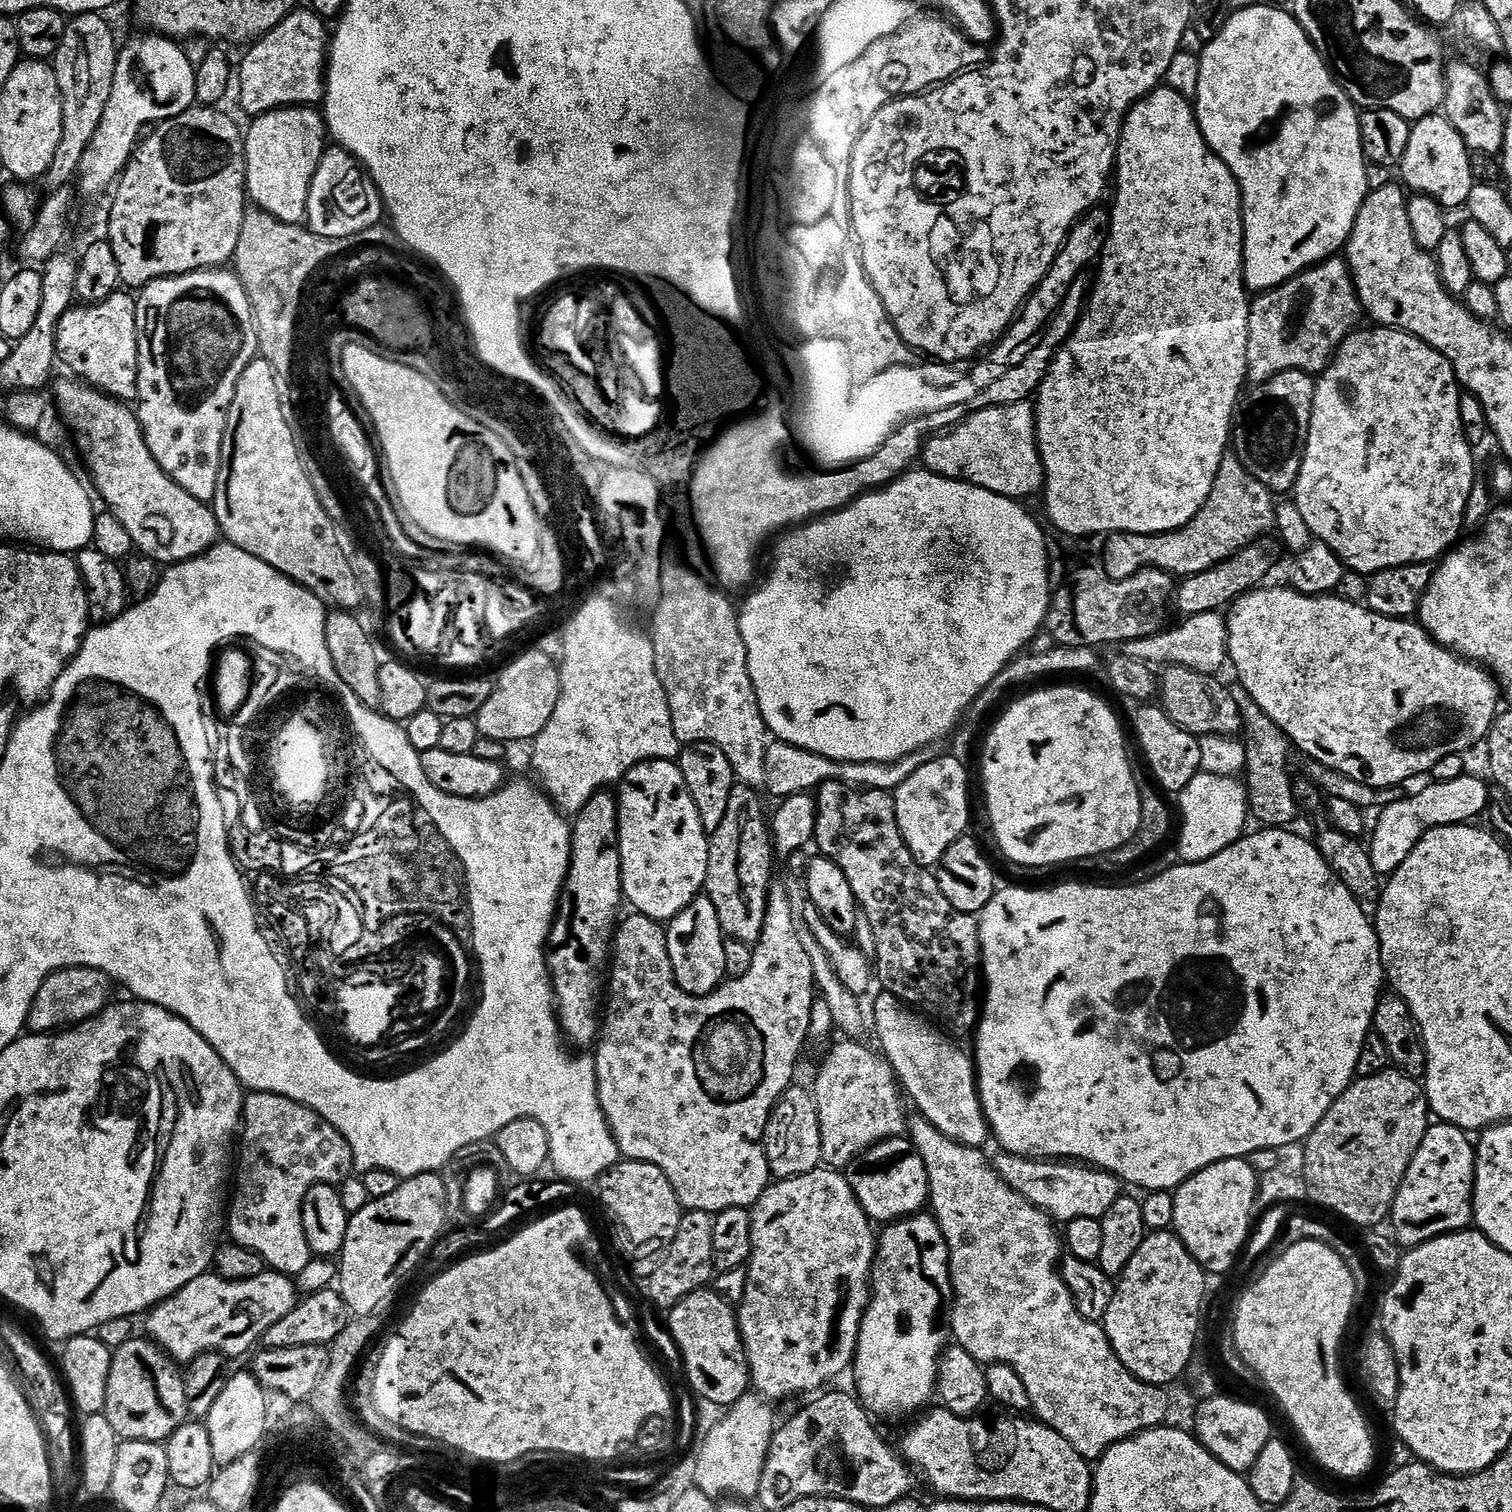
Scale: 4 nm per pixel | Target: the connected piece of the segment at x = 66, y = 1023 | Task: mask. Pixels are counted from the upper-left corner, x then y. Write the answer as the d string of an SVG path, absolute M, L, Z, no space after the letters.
M63 968L53 976L47 976L30 1006L27 1031L32 1034L55 1034L75 1028L108 1007L108 988L110 989L108 977L89 968Z

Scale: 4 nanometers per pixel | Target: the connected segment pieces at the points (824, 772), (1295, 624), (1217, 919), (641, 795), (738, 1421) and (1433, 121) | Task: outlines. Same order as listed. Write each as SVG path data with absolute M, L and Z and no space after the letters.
M787 746L777 747L776 760L769 759L765 766L765 780L763 787L768 790L772 796L776 798L785 798L800 793L811 793L813 790L819 789L820 785L827 784L829 780L839 780L840 783L848 785L853 790L871 790L873 792L895 793L898 786L902 786L902 782L906 782L906 778L910 778L910 774L914 774L914 770L918 770L922 766L926 766L926 762L935 760L938 752L935 747L923 748L914 754L910 754L906 758L896 760L893 764L835 764L832 760L827 760L821 756L815 756L812 752L802 752L799 748L789 748Z
M1261 586L1252 589L1251 592L1247 592L1244 596L1240 596L1236 599L1236 603L1231 605L1227 609L1226 619L1228 622L1228 658L1231 667L1236 667L1236 680L1238 684L1248 692L1249 698L1253 702L1257 703L1265 714L1270 717L1276 723L1281 731L1288 737L1293 745L1297 749L1299 747L1306 755L1309 756L1308 760L1321 764L1324 768L1329 768L1332 771L1336 771L1340 775L1344 775L1349 780L1353 780L1356 783L1364 784L1370 788L1377 789L1395 789L1395 784L1404 784L1407 780L1412 780L1415 776L1431 773L1434 765L1438 762L1442 762L1442 758L1450 758L1451 756L1459 756L1467 753L1467 748L1472 748L1476 743L1483 741L1487 737L1488 731L1492 728L1492 721L1496 719L1498 715L1498 707L1496 708L1496 696L1498 697L1498 685L1491 675L1485 669L1479 665L1465 662L1461 657L1455 653L1448 651L1446 648L1441 648L1423 628L1420 627L1419 623L1413 622L1411 619L1406 620L1391 620L1385 616L1379 616L1376 612L1368 611L1367 607L1363 603L1353 602L1350 600L1343 600L1339 594L1329 594L1326 596L1304 596L1300 592L1295 592L1290 586L1284 586L1284 588L1268 588L1269 586Z
M1265 827L1265 828L1264 828L1264 829L1263 829L1263 830L1257 830L1257 831L1258 831L1258 832L1256 832L1256 833L1254 833L1254 834L1253 834L1253 836L1251 836L1251 834L1245 834L1245 835L1243 835L1243 836L1241 836L1241 837L1240 837L1240 839L1239 839L1239 840L1237 840L1237 841L1236 841L1236 843L1235 843L1235 844L1232 844L1232 845L1231 845L1231 846L1229 846L1229 848L1227 848L1227 849L1226 849L1226 850L1222 850L1222 851L1221 851L1221 852L1219 852L1219 853L1218 853L1218 854L1214 854L1214 858L1210 858L1210 859L1209 859L1209 860L1203 860L1203 861L1202 861L1202 862L1198 862L1198 863L1197 863L1197 864L1185 864L1185 863L1183 863L1183 862L1180 862L1180 863L1177 863L1177 865L1178 865L1178 866L1177 866L1177 868L1168 868L1168 869L1166 869L1166 870L1165 870L1165 872L1164 872L1164 873L1162 873L1162 874L1161 874L1161 876L1156 876L1156 877L1154 877L1154 878L1153 878L1153 880L1148 880L1148 881L1146 881L1146 882L1145 882L1145 884L1136 884L1136 885L1134 885L1134 886L1133 886L1133 888L1095 888L1095 886L1094 886L1094 885L1092 885L1092 884L1060 884L1060 885L1058 885L1058 886L1057 886L1057 888L1004 888L1004 889L1002 889L1002 887L1001 887L1001 888L1000 888L1000 889L999 889L999 890L996 890L996 891L995 891L995 892L994 892L994 894L993 894L993 897L992 897L992 898L990 898L990 902L989 902L989 904L988 904L988 905L986 905L986 907L985 907L985 908L984 908L984 909L982 909L982 910L981 910L981 911L980 911L980 913L979 913L979 915L978 915L978 949L979 949L979 948L980 948L980 952L981 952L981 954L982 954L982 955L984 955L984 980L985 980L985 982L986 982L986 983L988 983L988 989L986 989L986 990L985 990L985 992L984 992L984 1009L982 1009L982 1010L981 1010L981 1012L980 1012L980 1009L979 1009L979 1012L978 1012L978 1023L977 1023L977 1024L976 1024L976 1025L975 1025L975 1028L974 1028L974 1033L975 1033L975 1032L976 1032L976 1058L975 1058L975 1056L974 1056L974 1084L975 1084L975 1086L976 1086L976 1088L977 1088L977 1089L978 1089L978 1099L979 1099L979 1102L980 1102L980 1107L981 1107L981 1108L982 1108L982 1109L983 1109L983 1112L984 1112L984 1119L985 1119L985 1120L987 1120L987 1122L988 1122L988 1126L989 1126L989 1129L990 1129L990 1136L991 1136L991 1139L992 1139L992 1140L993 1140L993 1141L995 1141L995 1140L997 1140L997 1142L998 1142L998 1143L1000 1143L1000 1144L1001 1144L1001 1146L1002 1146L1002 1147L1004 1147L1004 1148L1005 1148L1005 1149L1004 1149L1004 1150L1003 1150L1003 1151L1004 1151L1004 1152L1005 1152L1005 1153L1007 1153L1007 1155L1010 1155L1010 1156L1018 1156L1018 1157L1021 1157L1021 1158L1027 1158L1027 1159L1029 1159L1029 1160L1039 1160L1039 1161L1041 1161L1041 1162L1083 1162L1083 1163L1084 1163L1084 1164L1085 1164L1085 1165L1088 1165L1088 1166L1091 1166L1091 1167L1093 1167L1093 1168L1095 1168L1095 1169L1097 1169L1097 1170L1103 1170L1103 1171L1106 1171L1106 1172L1110 1172L1110 1173L1112 1173L1112 1175L1113 1175L1113 1176L1115 1176L1115 1177L1116 1177L1116 1179L1117 1179L1117 1180L1119 1180L1119 1181L1121 1181L1121 1182L1123 1182L1123 1183L1124 1183L1124 1184L1125 1184L1125 1185L1128 1185L1128 1184L1133 1184L1133 1186L1134 1186L1134 1187L1136 1187L1136 1188L1145 1188L1145 1189L1144 1189L1144 1190L1143 1190L1143 1191L1144 1191L1144 1192L1145 1192L1145 1193L1148 1193L1148 1194L1151 1194L1151 1193L1153 1193L1153 1192L1172 1192L1172 1191L1173 1191L1173 1190L1175 1190L1175 1189L1177 1189L1177 1188L1179 1188L1179 1187L1180 1187L1180 1185L1181 1185L1181 1184L1184 1184L1184 1183L1186 1183L1186 1181L1187 1181L1187 1180L1188 1180L1188 1179L1190 1179L1190 1177L1191 1177L1191 1176L1193 1176L1193 1175L1194 1175L1194 1173L1195 1173L1195 1172L1201 1172L1201 1170L1203 1170L1203 1169L1204 1169L1204 1168L1205 1168L1205 1167L1206 1167L1206 1166L1210 1166L1210 1165L1211 1165L1211 1164L1217 1164L1217 1163L1218 1163L1218 1162L1222 1162L1222 1161L1223 1161L1223 1160L1239 1160L1239 1159L1241 1159L1241 1158L1251 1158L1251 1157L1252 1157L1252 1156L1253 1156L1253 1154L1254 1154L1254 1153L1255 1153L1255 1152L1257 1152L1257 1151L1258 1151L1258 1150L1270 1150L1270 1149L1271 1149L1271 1148L1275 1148L1275 1149L1278 1149L1278 1148L1280 1148L1280 1147L1284 1147L1284 1146L1289 1146L1289 1144L1291 1144L1291 1143L1298 1143L1298 1142L1303 1142L1303 1141L1305 1141L1305 1140L1307 1140L1307 1139L1308 1139L1308 1135L1310 1135L1310 1133L1312 1133L1312 1132L1313 1132L1313 1130L1314 1130L1314 1129L1316 1129L1316 1127L1317 1127L1317 1126L1318 1126L1318 1122L1322 1122L1322 1118L1323 1118L1323 1117L1324 1117L1324 1115L1325 1115L1325 1114L1327 1114L1327 1113L1328 1113L1328 1111L1329 1111L1329 1110L1330 1110L1330 1106L1331 1106L1331 1105L1332 1105L1332 1103L1333 1103L1333 1102L1334 1102L1334 1101L1336 1101L1336 1099L1338 1099L1338 1097L1340 1097L1340 1096L1341 1096L1341 1095L1342 1095L1342 1094L1343 1094L1343 1092L1345 1092L1345 1090L1347 1090L1347 1088L1348 1088L1348 1085L1349 1085L1349 1084L1351 1084L1351 1083L1352 1083L1352 1081L1353 1081L1353 1079L1354 1079L1354 1077L1355 1077L1355 1076L1356 1076L1356 1067L1357 1067L1357 1066L1358 1066L1358 1054L1362 1054L1362 1046L1363 1046L1363 1045L1364 1045L1364 1043L1365 1043L1365 1042L1366 1042L1366 1038L1367 1038L1367 1037L1368 1037L1368 1035L1369 1035L1369 1034L1370 1034L1370 1033L1371 1033L1371 1032L1372 1032L1372 1031L1373 1031L1373 1028L1374 1028L1374 1025L1373 1025L1373 1023L1372 1023L1372 1019L1373 1019L1373 1018L1374 1018L1374 1014L1375 1014L1375 1013L1376 1013L1376 1007L1377 1007L1377 1006L1378 1006L1378 1002L1379 1002L1379 1001L1380 1001L1380 997L1381 997L1381 995L1382 995L1382 989L1380 989L1380 987L1382 987L1382 986L1383 986L1383 987L1385 987L1385 984L1386 984L1386 981L1385 981L1385 979L1384 979L1384 968L1383 968L1383 967L1382 967L1382 966L1381 966L1381 965L1380 965L1380 943L1379 943L1379 942L1378 942L1378 938L1377 938L1377 937L1376 937L1376 930L1375 930L1375 927L1374 927L1374 924L1373 924L1373 921L1372 921L1372 920L1371 920L1371 919L1370 919L1370 916L1369 916L1369 913L1368 913L1368 916L1367 916L1367 914L1366 914L1366 913L1364 913L1364 908L1365 908L1365 905L1364 905L1364 904L1363 904L1363 903L1361 903L1361 901L1359 901L1359 900L1357 900L1357 899L1356 899L1356 897L1355 897L1355 896L1352 896L1352 895L1351 895L1351 894L1350 894L1350 890L1346 890L1346 886L1342 886L1342 885L1341 885L1341 884L1340 884L1340 881L1339 881L1339 880L1337 880L1337 878L1336 878L1336 875L1334 875L1334 874L1333 874L1333 872L1332 872L1332 871L1331 871L1331 870L1330 870L1330 866L1326 866L1326 862L1325 862L1325 861L1324 861L1324 859L1323 859L1323 858L1322 858L1322 854L1321 854L1321 853L1320 853L1320 852L1319 852L1319 851L1318 851L1318 849L1317 849L1317 848L1316 848L1316 845L1315 845L1315 843L1312 843L1312 842L1309 842L1309 841L1306 841L1306 840L1303 840L1303 839L1302 839L1302 838L1300 838L1300 837L1296 837L1296 836L1295 836L1295 834L1294 834L1294 833L1293 833L1293 832L1292 832L1292 831L1289 831L1289 830L1285 830L1285 829L1284 829L1284 828L1267 828L1267 827Z
M647 760L634 766L619 781L616 796L616 849L620 855L620 890L633 913L657 922L673 920L682 910L692 905L705 891L709 837L700 823L697 808L690 808L692 797L684 786L679 763L670 760Z
M755 1399L739 1400L737 1404L727 1409L725 1417L715 1426L714 1430L710 1430L702 1437L699 1441L700 1449L694 1452L694 1487L712 1501L720 1502L727 1498L732 1502L748 1502L757 1495L759 1482L762 1480L763 1466L766 1464L767 1452L771 1446L774 1425L772 1426L773 1405L763 1399Z
M1442 114L1417 120L1411 125L1411 129L1410 142L1406 142L1406 154L1398 165L1403 187L1409 193L1437 200L1445 210L1463 209L1470 198L1474 177L1472 156L1458 130L1454 130L1454 126L1450 126L1450 122Z

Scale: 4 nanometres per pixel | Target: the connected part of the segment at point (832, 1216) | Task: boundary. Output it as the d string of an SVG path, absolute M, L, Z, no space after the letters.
M821 1166L813 1170L813 1172L807 1172L801 1176L791 1176L788 1180L776 1180L775 1182L769 1183L768 1188L762 1194L762 1198L758 1198L758 1202L752 1205L752 1225L750 1226L750 1242L752 1243L752 1253L748 1259L746 1265L746 1275L748 1281L746 1282L746 1290L744 1291L744 1297L742 1302L738 1306L738 1319L740 1322L740 1337L744 1343L744 1353L748 1359L748 1374L750 1377L750 1384L753 1389L757 1388L759 1395L763 1397L765 1401L777 1402L776 1400L784 1400L787 1396L800 1396L803 1392L812 1392L815 1388L820 1388L823 1384L831 1382L835 1376L840 1376L849 1371L852 1357L856 1352L856 1342L858 1340L858 1330L860 1329L860 1322L864 1317L864 1311L868 1308L868 1294L870 1291L870 1275L872 1272L872 1262L876 1257L876 1241L878 1239L877 1233L872 1233L873 1225L870 1223L869 1218L865 1215L864 1211L860 1209L860 1204L857 1203L856 1199L852 1194L852 1187L848 1185L847 1175L841 1174L839 1171L833 1170L827 1166Z

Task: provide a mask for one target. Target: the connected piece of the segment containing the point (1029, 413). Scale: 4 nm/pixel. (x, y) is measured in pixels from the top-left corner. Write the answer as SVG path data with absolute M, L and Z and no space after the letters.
M1028 400L982 408L922 444L923 467L947 480L960 480L1017 502L1037 495L1044 467L1036 446L1036 410Z

